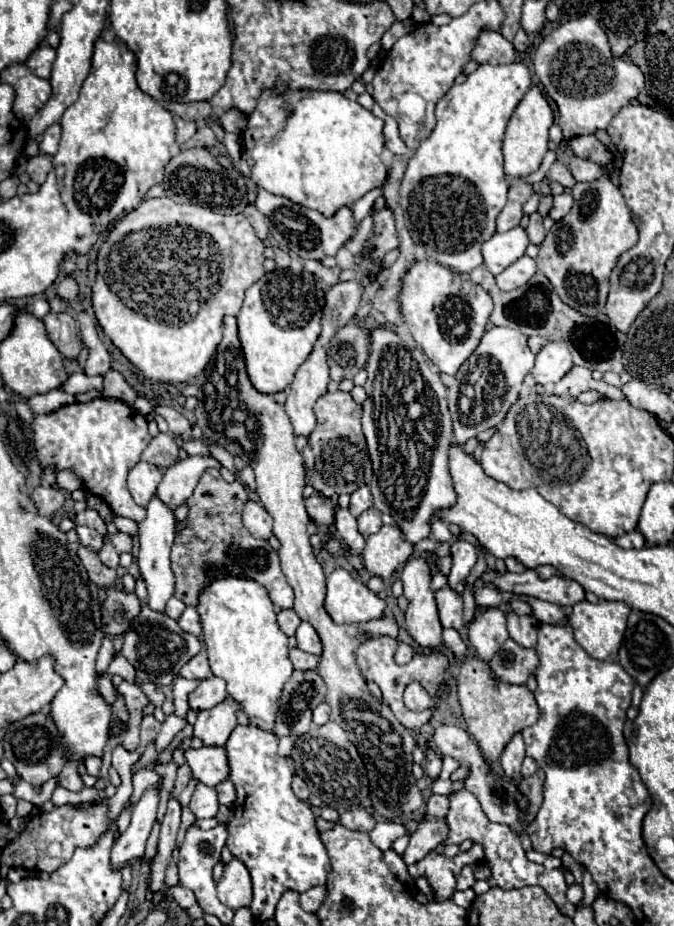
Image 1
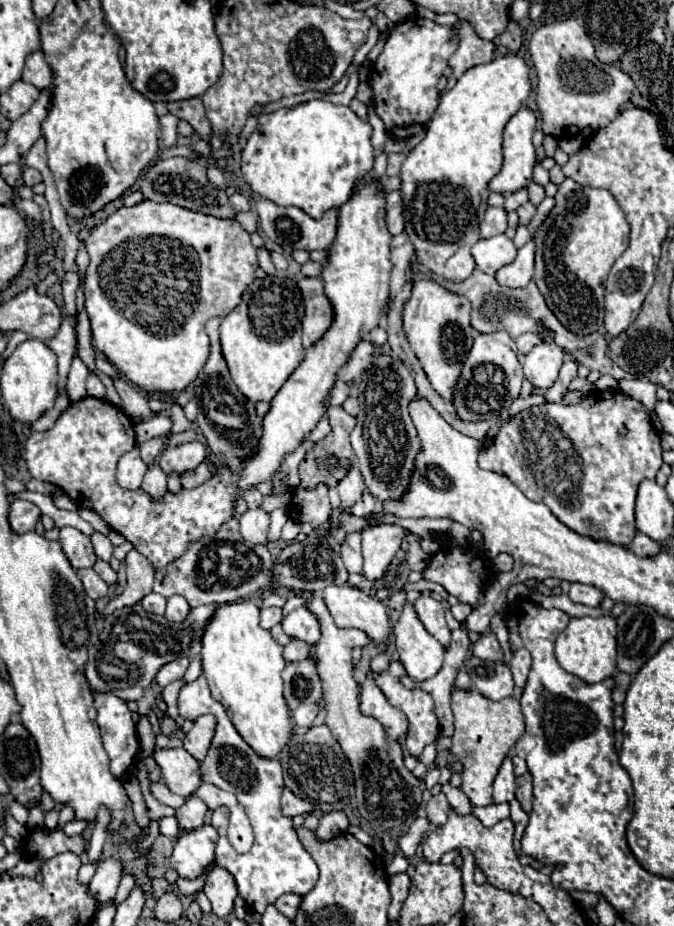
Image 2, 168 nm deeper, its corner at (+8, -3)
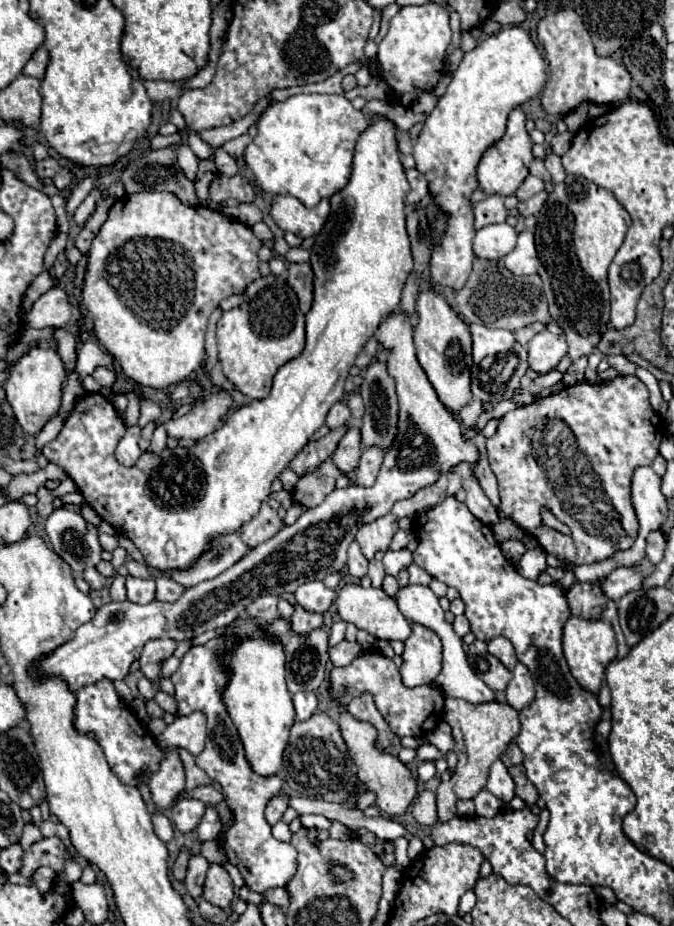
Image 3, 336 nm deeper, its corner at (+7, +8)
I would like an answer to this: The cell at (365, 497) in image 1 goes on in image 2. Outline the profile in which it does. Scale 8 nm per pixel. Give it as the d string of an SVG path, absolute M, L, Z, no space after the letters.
M350 465L344 479L340 479L336 485L336 491L342 501L342 509L350 509L358 501L358 495L362 495L362 487L364 487L364 479L362 479L358 467Z

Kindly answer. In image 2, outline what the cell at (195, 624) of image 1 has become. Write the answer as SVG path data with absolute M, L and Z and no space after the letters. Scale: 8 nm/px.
M172 595L166 599L166 613L164 617L168 621L182 621L186 617L186 611L190 611L190 605L186 603L186 599L182 595Z

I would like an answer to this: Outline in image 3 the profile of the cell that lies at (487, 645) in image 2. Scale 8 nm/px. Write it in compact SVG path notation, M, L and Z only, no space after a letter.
M495 636L495 640L487 642L487 650L489 654L493 654L495 658L499 658L509 670L513 670L513 666L517 664L517 656L515 650L511 646L511 642L505 636Z

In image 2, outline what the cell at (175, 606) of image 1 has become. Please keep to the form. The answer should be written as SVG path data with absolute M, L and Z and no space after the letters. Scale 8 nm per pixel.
M148 593L142 597L140 605L148 611L148 613L156 613L156 615L164 615L166 609L166 597L158 595L158 593Z

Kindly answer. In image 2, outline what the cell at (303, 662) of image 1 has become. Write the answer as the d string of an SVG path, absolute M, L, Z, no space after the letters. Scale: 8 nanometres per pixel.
M292 639L286 647L284 647L284 659L286 661L298 661L298 659L306 659L310 655L310 645L306 641L300 639Z

